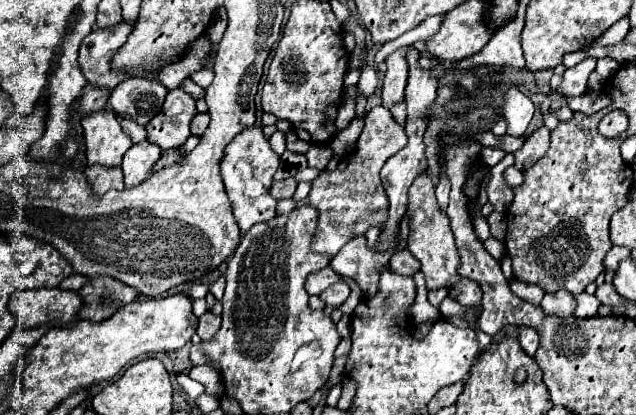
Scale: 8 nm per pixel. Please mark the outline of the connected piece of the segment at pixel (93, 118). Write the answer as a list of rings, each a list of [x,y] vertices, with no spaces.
[[[111,109],[89,113],[81,119],[85,137],[87,165],[101,163],[105,167],[119,167],[125,151],[133,145],[121,131],[117,115]]]

